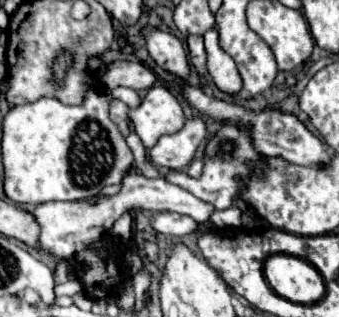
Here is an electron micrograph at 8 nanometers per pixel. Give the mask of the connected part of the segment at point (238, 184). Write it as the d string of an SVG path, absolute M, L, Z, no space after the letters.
M224 123L212 135L210 145L206 147L204 173L198 179L190 179L186 173L180 173L180 171L172 171L166 179L170 183L180 185L182 189L190 191L198 199L212 203L216 209L228 209L228 207L232 207L232 203L240 195L240 191L248 187L250 177L254 175L256 169L262 173L268 171L268 163L262 159L264 159L264 155L260 151L256 151L256 147L250 139L250 127L244 127L238 123Z

